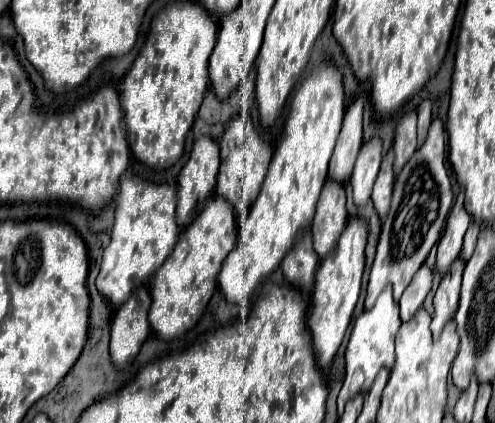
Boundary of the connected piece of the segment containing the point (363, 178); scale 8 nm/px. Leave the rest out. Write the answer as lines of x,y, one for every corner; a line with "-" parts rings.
372,137
368,143
364,143
364,149
360,149
360,157
356,159
350,177
350,183
354,187
354,203
358,207
370,199
380,161
382,161
382,141
380,137

